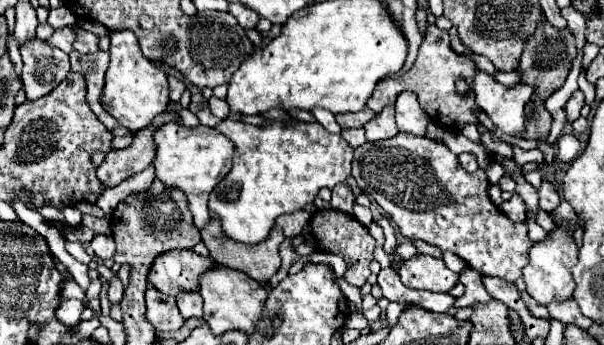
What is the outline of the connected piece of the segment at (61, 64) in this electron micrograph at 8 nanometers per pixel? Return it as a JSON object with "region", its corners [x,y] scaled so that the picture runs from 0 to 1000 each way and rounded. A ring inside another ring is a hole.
{"region":[[[48,113],[31,130],[38,165],[38,252],[48,293],[84,270],[114,212],[114,159],[71,113]]]}

